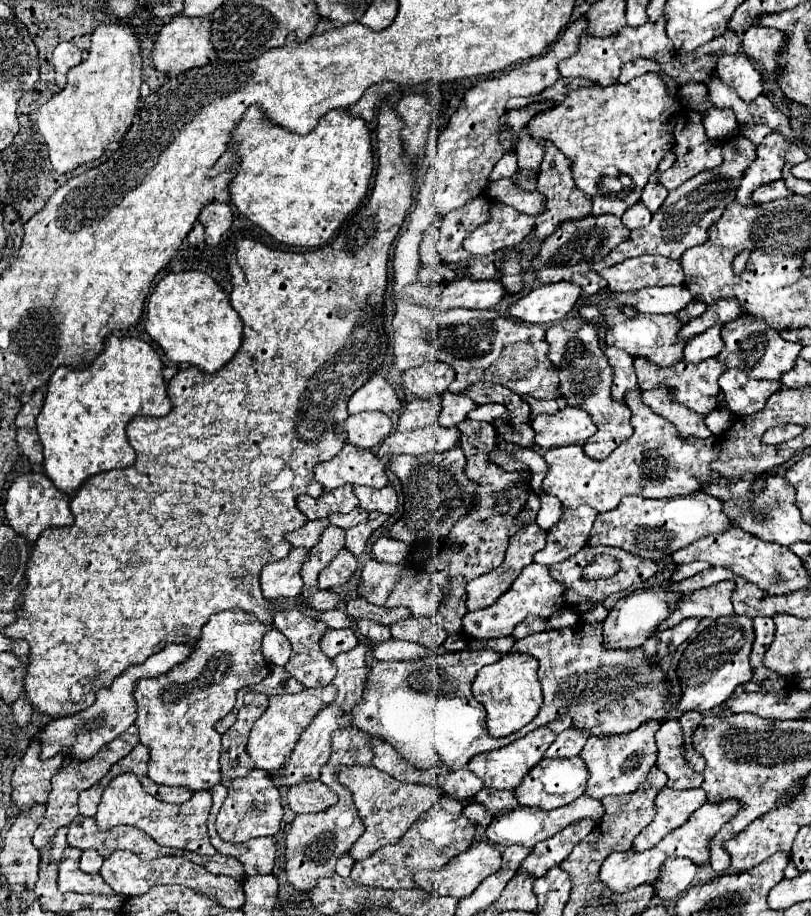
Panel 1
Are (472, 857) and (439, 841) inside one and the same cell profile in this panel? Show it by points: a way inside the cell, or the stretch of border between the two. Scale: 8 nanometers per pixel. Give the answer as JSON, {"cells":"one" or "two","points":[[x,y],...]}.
{"cells":"two","points":[[417,886],[412,877],[412,873],[415,870],[439,869],[441,866],[446,865],[452,857],[463,853],[470,846],[470,843],[475,841]]}

